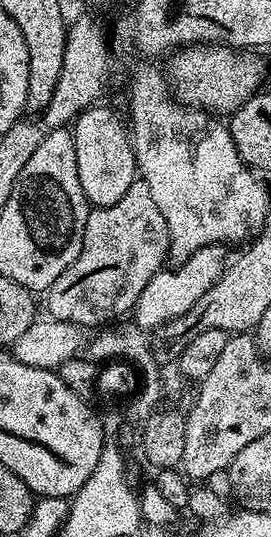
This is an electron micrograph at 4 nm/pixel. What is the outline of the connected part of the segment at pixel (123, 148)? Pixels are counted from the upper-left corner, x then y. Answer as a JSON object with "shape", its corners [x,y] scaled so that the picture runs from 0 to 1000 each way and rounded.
{"shape":[[[384,194],[303,205],[269,229],[262,251],[284,276],[284,328],[339,385],[432,380],[506,335],[498,277],[483,266],[472,229],[424,205]]]}

